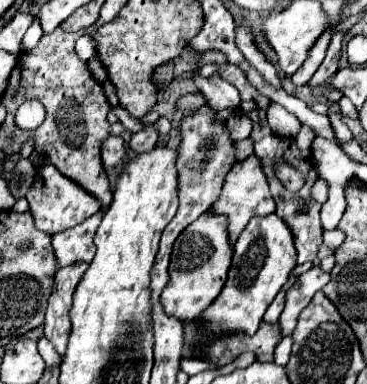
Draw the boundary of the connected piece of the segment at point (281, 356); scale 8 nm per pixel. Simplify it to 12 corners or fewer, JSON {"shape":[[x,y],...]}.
{"shape":[[291,335],[275,349],[275,365],[287,365],[293,345]]}

